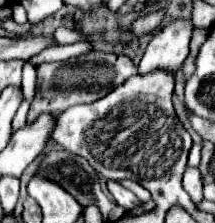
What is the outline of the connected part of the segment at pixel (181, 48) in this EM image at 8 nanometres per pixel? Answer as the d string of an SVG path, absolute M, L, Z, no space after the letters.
M175 19L161 27L149 41L145 55L139 63L139 73L151 73L155 69L177 71L189 55L189 41L193 23L187 19Z

